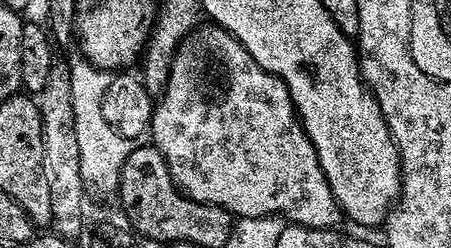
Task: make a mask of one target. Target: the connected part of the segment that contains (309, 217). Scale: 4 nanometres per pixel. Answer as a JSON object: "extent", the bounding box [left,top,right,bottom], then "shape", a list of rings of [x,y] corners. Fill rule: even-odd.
{"extent":[151,23,343,229],"shape":[[[205,23],[194,28],[187,40],[177,48],[177,54],[173,56],[173,62],[169,68],[169,78],[165,84],[165,92],[160,94],[159,100],[154,104],[151,124],[151,135],[153,133],[152,144],[162,153],[163,159],[173,177],[173,184],[187,198],[194,201],[203,201],[206,205],[218,205],[223,207],[234,218],[243,217],[275,217],[278,216],[286,222],[294,225],[306,225],[307,227],[323,227],[324,229],[336,226],[337,220],[342,220],[343,214],[337,208],[337,200],[331,191],[331,187],[325,178],[323,167],[317,158],[315,147],[311,139],[305,134],[305,129],[301,122],[297,120],[297,109],[293,105],[293,100],[283,79],[279,79],[274,73],[269,73],[255,61],[252,55],[239,43],[239,39],[233,37],[227,30],[221,28],[216,23]],[[209,61],[217,64],[217,69],[221,72],[221,90],[218,91],[213,85],[204,85],[205,76],[209,73]]]}

